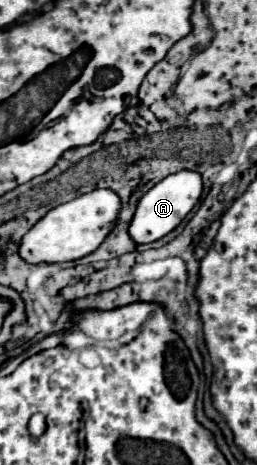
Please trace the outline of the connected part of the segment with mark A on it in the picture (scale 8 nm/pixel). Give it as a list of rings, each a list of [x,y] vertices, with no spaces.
[[[182,170],[182,172],[176,172],[176,174],[166,176],[164,180],[160,180],[152,190],[148,190],[140,198],[140,202],[136,206],[136,212],[134,212],[134,218],[130,222],[130,228],[128,228],[130,238],[136,244],[150,244],[150,242],[156,242],[156,240],[164,238],[196,206],[200,194],[202,194],[202,178],[200,178],[198,172]]]

